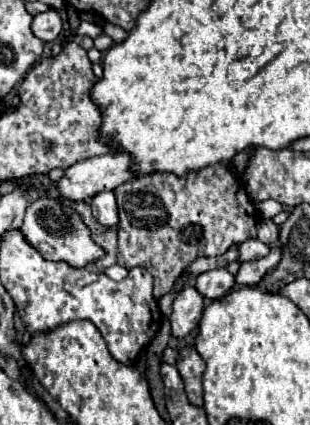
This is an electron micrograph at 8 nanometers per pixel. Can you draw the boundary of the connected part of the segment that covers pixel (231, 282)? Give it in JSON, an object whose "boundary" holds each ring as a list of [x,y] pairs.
{"boundary":[[[217,268],[211,272],[203,272],[195,278],[195,288],[201,296],[209,300],[217,300],[227,296],[235,286],[235,276],[229,274],[225,268]]]}

